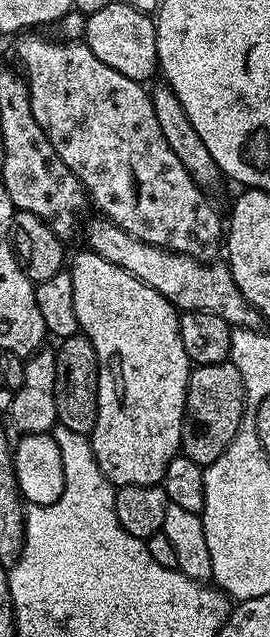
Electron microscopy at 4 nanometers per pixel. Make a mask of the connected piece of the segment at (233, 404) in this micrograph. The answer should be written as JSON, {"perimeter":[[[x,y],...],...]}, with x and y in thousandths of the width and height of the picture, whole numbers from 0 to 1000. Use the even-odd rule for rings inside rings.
{"perimeter":[[[841,568],[722,576],[704,586],[704,606],[689,620],[670,714],[752,732],[800,725],[874,688],[907,642],[904,600],[889,593],[889,581],[874,581],[867,571]]]}

